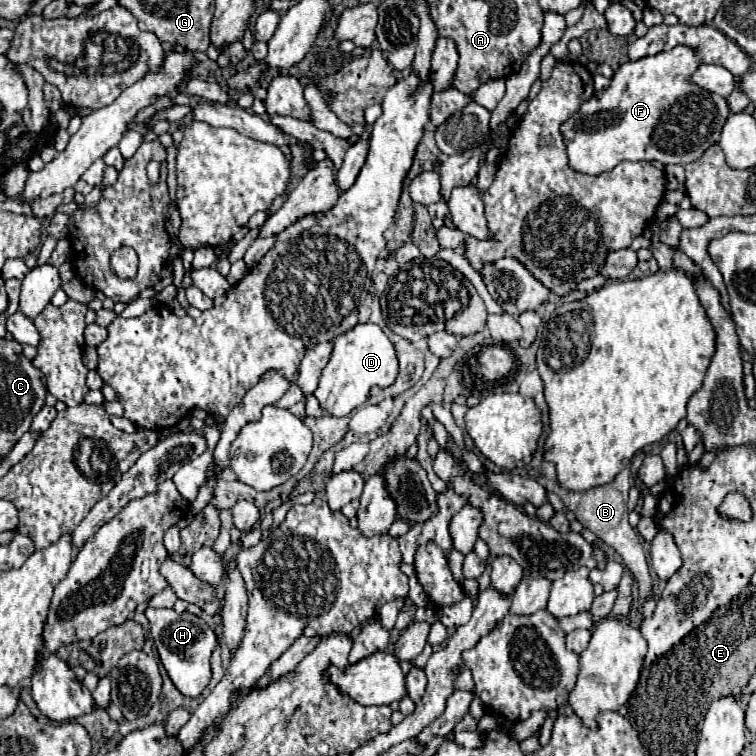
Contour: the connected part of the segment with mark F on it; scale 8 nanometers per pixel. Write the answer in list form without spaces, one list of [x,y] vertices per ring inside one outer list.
[[[676,45],[670,51],[644,57],[638,61],[626,61],[614,73],[610,87],[596,91],[592,99],[584,101],[578,111],[562,123],[568,165],[584,175],[600,175],[614,169],[622,161],[660,161],[664,165],[686,165],[698,159],[710,145],[718,143],[720,131],[728,119],[728,105],[722,95],[708,93],[688,83],[688,77],[698,67],[698,57],[690,47]]]

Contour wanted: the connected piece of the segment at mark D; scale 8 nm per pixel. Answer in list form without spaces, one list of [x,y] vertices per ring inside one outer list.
[[[358,323],[352,331],[346,331],[334,339],[334,351],[328,365],[322,369],[318,389],[314,397],[320,401],[320,407],[334,417],[346,417],[352,409],[360,407],[372,387],[390,387],[398,375],[398,359],[392,343],[382,333],[378,325]]]

